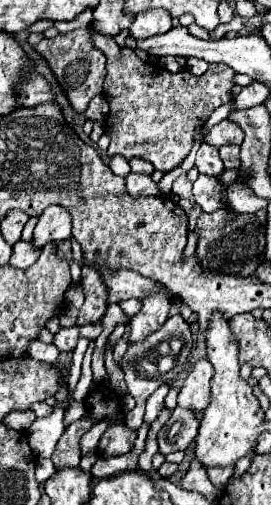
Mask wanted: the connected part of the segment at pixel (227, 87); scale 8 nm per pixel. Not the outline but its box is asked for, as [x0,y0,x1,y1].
[88,24,236,172]

